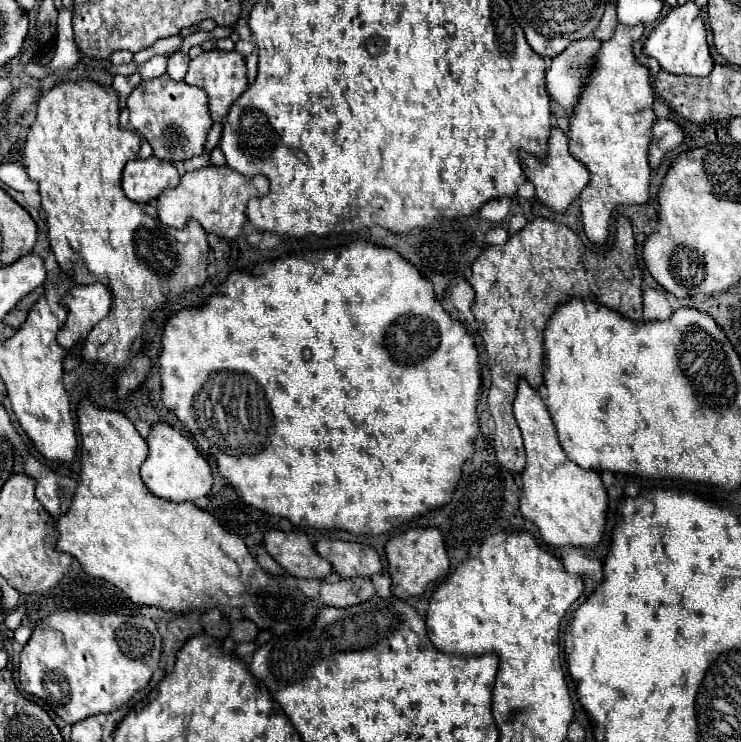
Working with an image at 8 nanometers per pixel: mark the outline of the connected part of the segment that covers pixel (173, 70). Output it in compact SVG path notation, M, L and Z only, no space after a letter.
M178 51L178 53L170 55L170 57L168 57L168 69L166 69L166 75L168 75L170 79L174 79L174 81L182 81L184 75L186 75L186 71L188 71L188 61L190 61L188 53Z

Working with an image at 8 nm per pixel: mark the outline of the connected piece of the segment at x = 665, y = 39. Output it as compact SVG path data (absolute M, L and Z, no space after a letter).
M688 1L682 7L674 7L662 21L652 29L648 35L642 53L654 57L666 73L672 75L696 75L706 77L710 75L714 63L710 57L708 41L706 41L706 25L702 19L702 11L694 1Z

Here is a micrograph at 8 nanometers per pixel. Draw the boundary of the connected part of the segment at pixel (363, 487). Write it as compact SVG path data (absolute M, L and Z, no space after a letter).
M354 241L354 243L350 243L350 245L346 245L346 247L342 247L342 249L340 249L340 253L338 253L338 255L334 255L334 253L310 253L310 257L302 257L302 255L290 255L290 257L284 257L284 259L276 259L276 261L272 261L272 263L264 263L264 267L262 267L262 273L258 273L258 275L252 275L252 273L246 273L246 271L236 271L236 273L232 273L232 275L230 275L230 277L228 277L228 279L226 279L226 283L224 283L224 285L222 285L222 287L220 287L220 289L218 289L218 291L216 291L216 293L214 293L214 295L212 295L212 297L210 297L210 299L208 299L208 303L206 303L206 305L204 305L204 307L198 307L198 309L182 309L182 311L178 311L178 313L176 313L176 315L174 315L174 317L172 317L172 319L170 319L170 321L168 321L168 323L166 323L166 327L164 327L164 335L162 335L162 353L160 353L160 375L162 375L162 401L164 401L164 405L166 405L166 407L168 407L168 409L170 409L170 411L172 411L172 413L174 413L174 415L176 415L176 417L178 417L178 419L180 419L180 421L182 421L182 425L184 425L184 427L186 427L186 431L188 431L188 433L192 433L192 435L194 435L194 439L196 439L196 443L198 443L198 447L200 447L200 449L202 449L202 451L204 451L204 453L210 453L210 455L212 455L212 457L214 457L214 459L216 459L216 463L218 463L218 471L220 471L220 475L222 475L222 477L224 477L224 479L228 479L228 483L230 483L230 485L232 485L232 487L234 487L234 489L236 489L236 493L238 493L238 497L240 497L240 499L242 499L242 501L244 501L244 503L248 503L248 505L252 505L252 507L256 507L256 509L260 509L260 511L264 511L264 513L270 513L270 515L278 515L278 517L286 517L286 519L290 519L290 521L292 521L292 523L294 523L294 525L296 525L296 527L314 527L314 529L340 529L340 530L337 530L337 531L334 531L334 532L333 532L333 533L332 533L332 537L333 537L333 538L335 538L335 539L340 539L340 540L342 540L342 539L343 539L343 540L346 540L346 541L348 541L348 539L344 539L344 533L348 533L348 535L353 535L353 534L351 534L351 533L354 533L354 535L365 535L365 536L356 536L356 537L373 537L373 536L368 536L368 535L379 535L379 536L376 536L376 537L374 537L374 548L375 548L375 549L376 549L376 551L377 551L377 552L378 552L378 554L379 554L379 555L380 555L380 557L381 557L381 560L382 560L382 563L383 563L383 572L387 572L387 559L386 559L386 554L385 554L385 551L384 551L384 548L385 548L385 544L386 544L386 542L387 542L387 540L388 540L388 537L387 537L387 536L386 536L386 535L380 535L380 533L386 533L386 531L390 531L390 527L394 527L394 525L396 525L396 523L406 523L406 521L408 521L408 519L412 519L412 517L416 517L416 515L418 515L418 517L420 517L420 515L426 515L426 513L428 513L428 511L432 511L432 509L438 509L438 507L442 507L442 505L446 505L446 503L450 503L450 499L452 499L452 495L454 495L454 487L458 487L458 479L460 479L460 477L462 477L462 465L464 465L464 463L466 463L466 461L468 461L468 459L470 459L470 455L474 455L474 441L476 441L476 437L478 437L478 435L480 435L480 425L478 425L478 415L476 415L476 405L478 405L478 399L480 399L480 383L482 383L482 381L480 381L480 363L478 363L478 351L476 351L476 347L474 347L474 341L472 341L472 337L470 337L470 335L468 335L468 331L466 331L466 327L464 327L464 325L462 325L462 323L460 323L460 321L452 321L452 317L450 317L450 315L448 315L448 313L446 313L446 311L444 311L444 309L442 309L442 305L440 305L440 303L438 303L438 301L436 301L436 295L434 295L434 289L432 289L432 283L430 283L430 281L426 281L426 279L424 279L424 277L422 277L422 275L420 275L420 271L418 271L418 269L416 269L416 267L414 267L414 265L412 265L412 263L408 263L408 261L406 261L406 259L402 259L402 257L400 257L400 255L398 255L398 253L396 253L396 251L392 251L392 249L386 249L386 247L380 247L380 245L374 245L374 243L370 243L370 241Z

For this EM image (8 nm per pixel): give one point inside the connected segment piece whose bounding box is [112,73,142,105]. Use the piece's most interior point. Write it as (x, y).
(122, 85)

